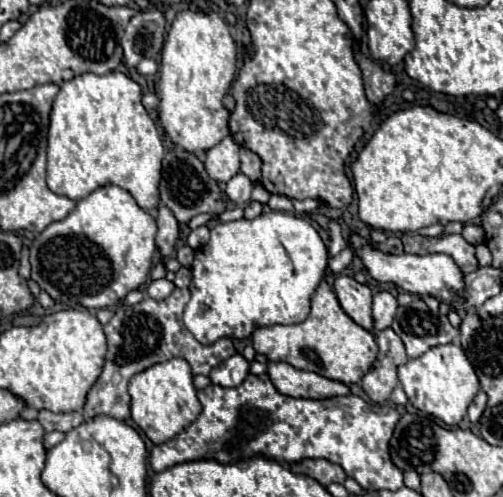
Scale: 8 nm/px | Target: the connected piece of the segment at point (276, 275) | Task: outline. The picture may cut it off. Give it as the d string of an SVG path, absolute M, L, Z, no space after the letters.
M267 211L257 219L239 219L211 227L211 239L205 247L195 253L191 265L191 299L185 307L185 327L201 345L213 345L221 337L249 339L257 327L265 325L293 325L307 319L309 299L317 289L327 269L327 247L319 233L305 219L285 213Z

